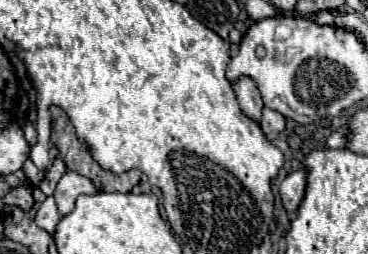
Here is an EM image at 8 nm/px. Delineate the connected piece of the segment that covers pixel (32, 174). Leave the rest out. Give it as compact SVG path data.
M30 158L25 161L22 170L33 185L37 185L45 177L45 172L37 169Z

